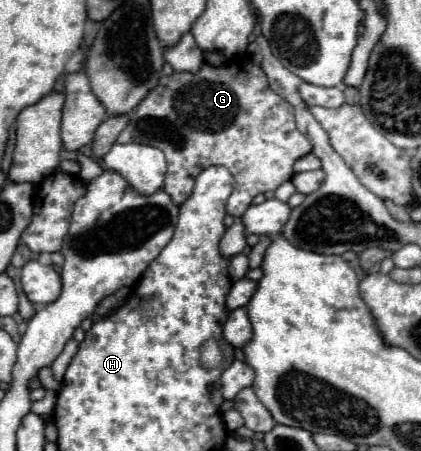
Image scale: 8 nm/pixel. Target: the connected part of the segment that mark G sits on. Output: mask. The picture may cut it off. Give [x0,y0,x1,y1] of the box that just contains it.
[118,57,312,219]

